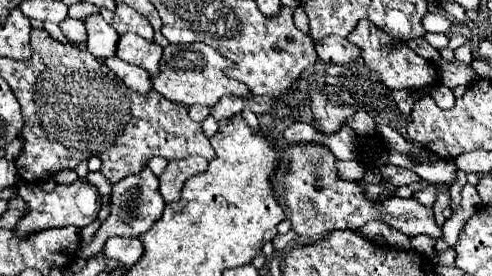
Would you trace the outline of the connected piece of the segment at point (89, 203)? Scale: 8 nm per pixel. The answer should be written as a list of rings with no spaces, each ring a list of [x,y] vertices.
[[[77,180],[69,186],[57,184],[53,192],[43,192],[39,190],[37,184],[19,184],[17,186],[19,196],[29,204],[29,214],[25,214],[21,218],[21,222],[17,224],[17,234],[19,236],[27,236],[31,232],[37,230],[45,230],[45,228],[61,228],[61,226],[87,226],[97,218],[97,212],[101,208],[101,194],[85,180]]]

